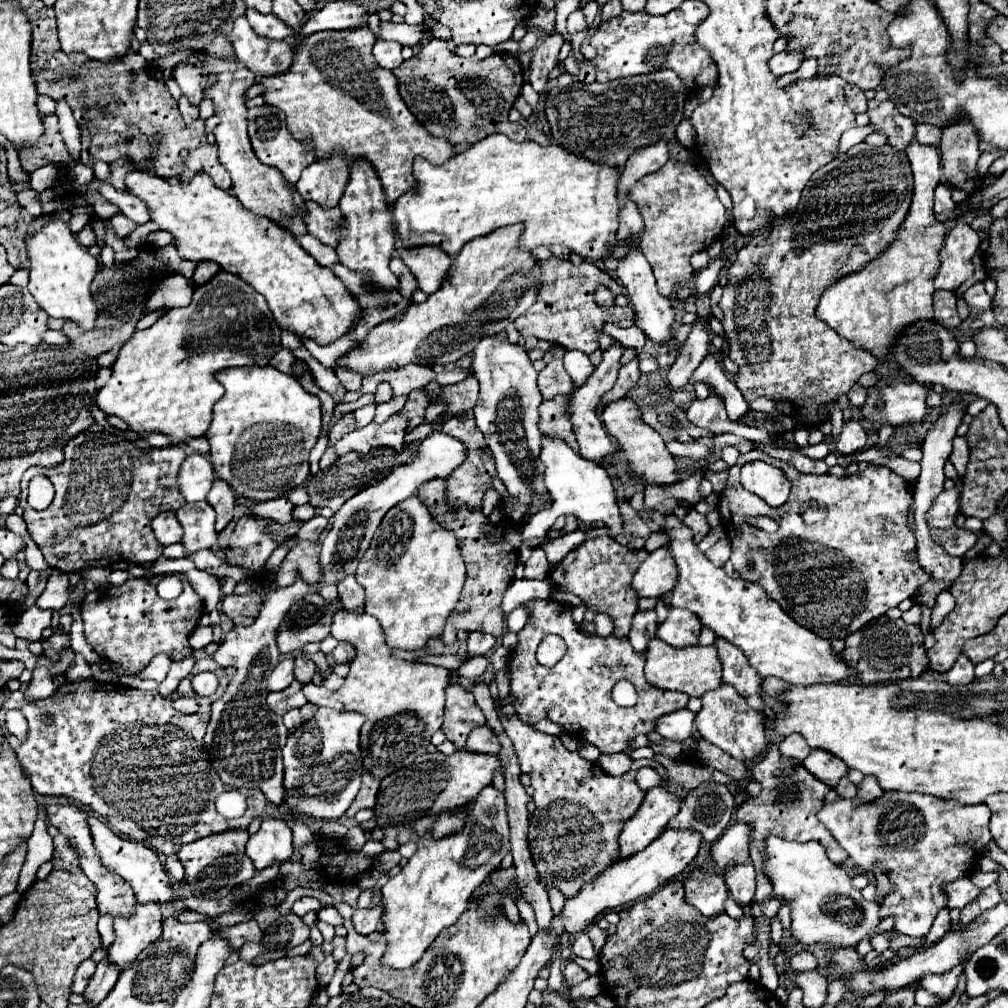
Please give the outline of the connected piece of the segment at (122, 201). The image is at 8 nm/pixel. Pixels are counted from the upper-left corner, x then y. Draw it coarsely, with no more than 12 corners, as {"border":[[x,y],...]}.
{"border":[[92,179],[96,189],[136,225],[146,223],[146,205],[128,193],[116,191],[110,183]]}

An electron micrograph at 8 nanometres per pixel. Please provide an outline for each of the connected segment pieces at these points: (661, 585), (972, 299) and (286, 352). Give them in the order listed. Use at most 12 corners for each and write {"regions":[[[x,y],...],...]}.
{"regions":[[[664,547],[648,553],[632,577],[638,597],[662,597],[676,585]],[[976,281],[964,299],[976,309],[990,309],[992,297],[984,283]],[[280,349],[270,365],[292,375],[296,357],[290,349]]]}

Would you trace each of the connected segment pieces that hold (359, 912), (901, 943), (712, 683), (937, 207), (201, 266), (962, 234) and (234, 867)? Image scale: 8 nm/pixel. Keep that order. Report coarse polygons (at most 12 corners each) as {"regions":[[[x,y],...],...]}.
{"regions":[[[384,905],[356,909],[352,915],[354,929],[370,935],[382,927]],[[892,931],[890,949],[918,947],[924,939],[912,939],[898,931]],[[650,639],[648,683],[700,697],[722,685],[714,645]],[[948,185],[936,187],[934,213],[954,211],[956,203],[950,197]],[[212,261],[196,263],[194,283],[206,283],[210,275],[220,269]],[[958,223],[938,253],[936,289],[958,289],[974,275],[978,231]],[[246,829],[178,851],[194,895],[220,899],[256,873]]]}

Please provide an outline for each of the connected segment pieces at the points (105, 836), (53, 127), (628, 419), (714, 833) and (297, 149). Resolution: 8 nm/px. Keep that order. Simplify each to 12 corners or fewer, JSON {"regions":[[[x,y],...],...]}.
{"regions":[[[88,815],[100,861],[138,903],[174,899],[156,851]],[[56,115],[44,117],[44,135],[20,153],[32,173],[42,165],[68,165],[70,155]],[[630,397],[608,403],[602,421],[642,485],[680,479],[656,429]],[[700,783],[668,827],[716,841],[734,797],[726,785]],[[272,105],[248,111],[248,135],[262,163],[296,183],[314,161],[310,141],[286,129]]]}

